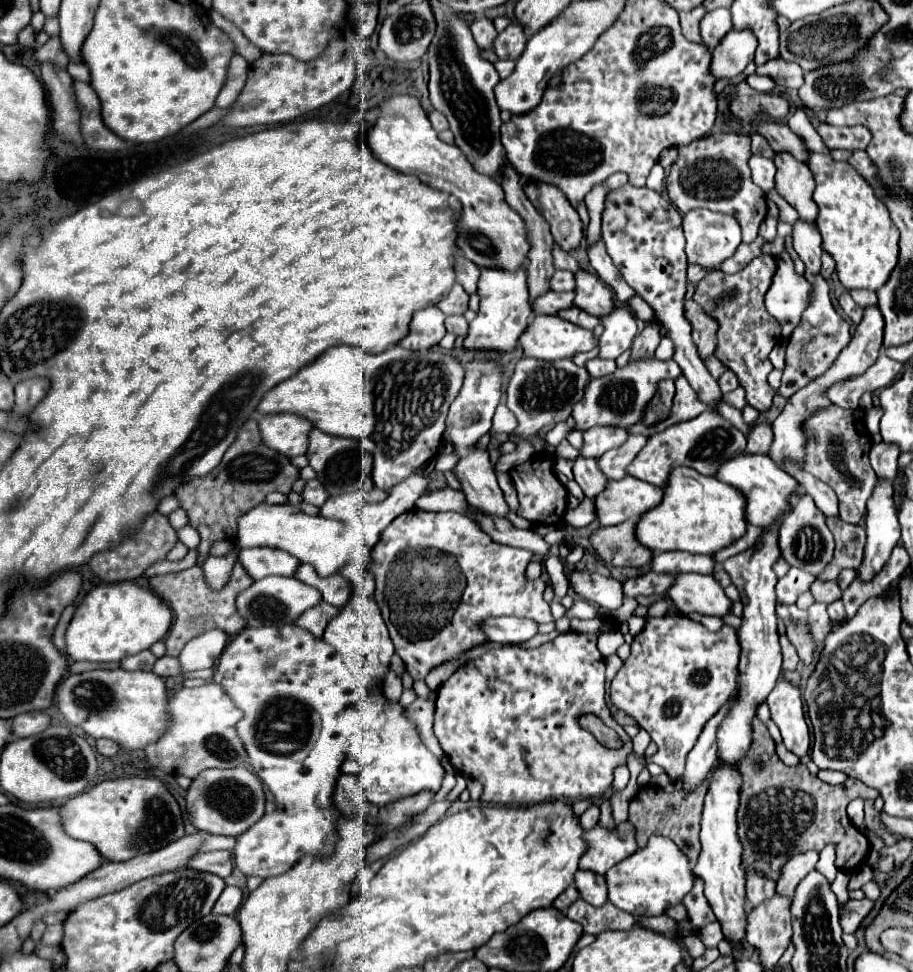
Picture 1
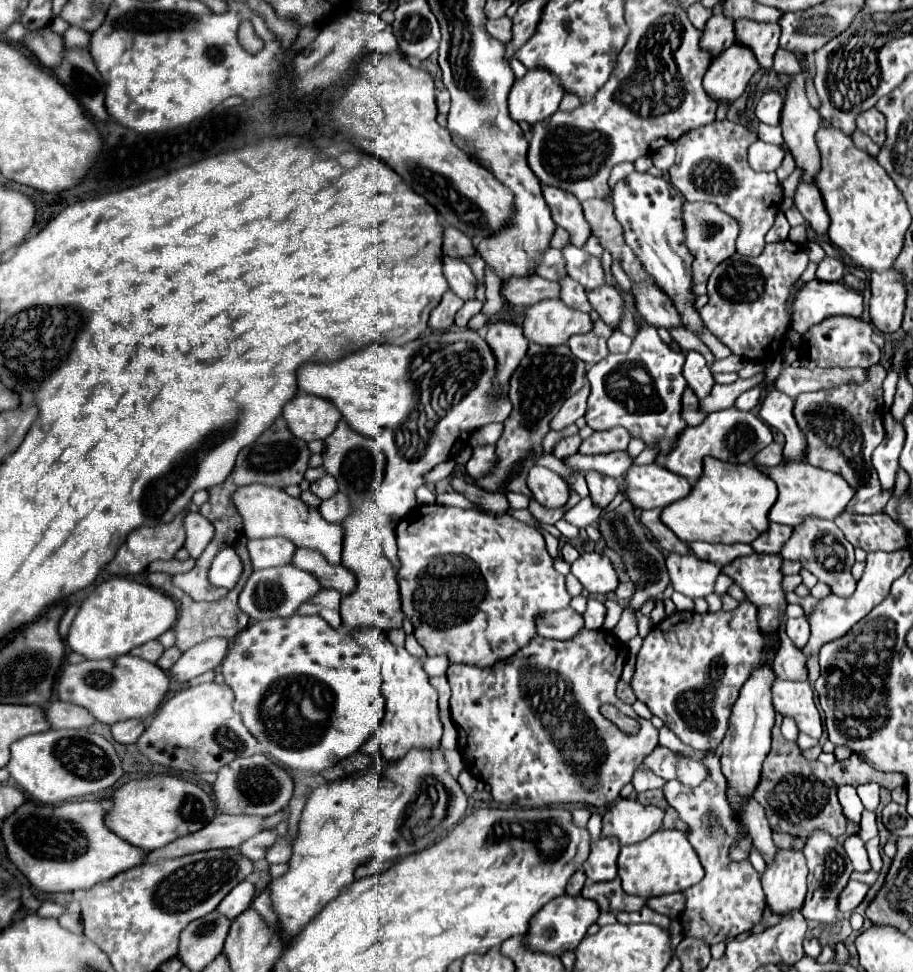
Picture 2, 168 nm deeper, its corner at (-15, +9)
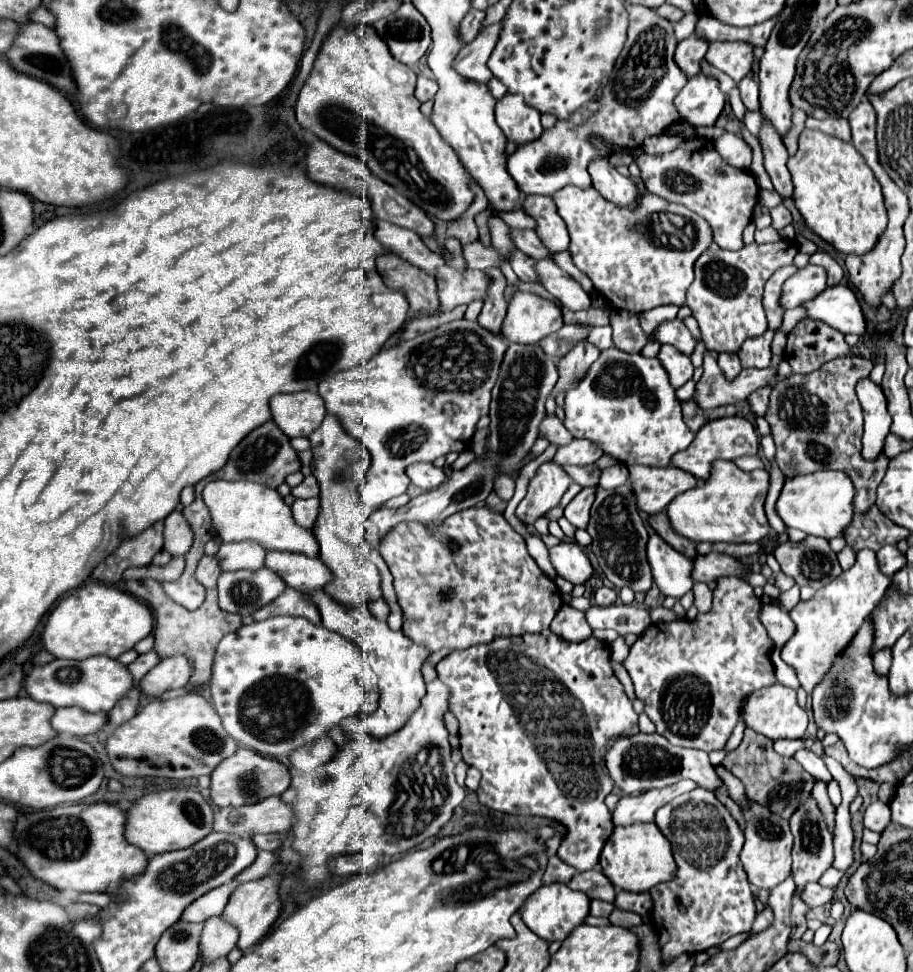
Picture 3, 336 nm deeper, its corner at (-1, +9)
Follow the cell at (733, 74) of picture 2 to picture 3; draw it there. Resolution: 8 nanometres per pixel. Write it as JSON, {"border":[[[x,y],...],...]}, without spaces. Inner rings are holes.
{"border":[[[697,74],[677,94],[675,106],[687,124],[695,128],[713,126],[725,106],[725,94],[719,90],[717,80]]]}

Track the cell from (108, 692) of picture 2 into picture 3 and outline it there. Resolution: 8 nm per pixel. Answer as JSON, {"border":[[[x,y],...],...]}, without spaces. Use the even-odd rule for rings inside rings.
{"border":[[[91,656],[87,660],[53,660],[43,666],[33,666],[25,680],[23,688],[37,702],[59,706],[77,706],[85,712],[109,712],[131,688],[133,676],[121,662],[107,656]]]}

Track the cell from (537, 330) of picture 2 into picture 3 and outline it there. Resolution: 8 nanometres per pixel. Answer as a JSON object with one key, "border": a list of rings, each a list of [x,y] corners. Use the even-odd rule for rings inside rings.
{"border":[[[517,290],[507,306],[501,334],[509,342],[537,344],[561,326],[561,310],[551,300]]]}

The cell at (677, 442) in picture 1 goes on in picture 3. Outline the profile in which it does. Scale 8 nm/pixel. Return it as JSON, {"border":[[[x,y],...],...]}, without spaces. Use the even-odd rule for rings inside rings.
{"border":[[[731,416],[731,418],[719,418],[719,420],[711,420],[707,422],[697,434],[695,440],[691,442],[689,448],[677,452],[673,456],[673,466],[683,468],[687,472],[691,472],[693,476],[697,476],[699,480],[707,480],[713,468],[715,460],[735,460],[739,456],[755,456],[759,452],[759,436],[755,432],[755,426],[741,418],[741,416]]]}

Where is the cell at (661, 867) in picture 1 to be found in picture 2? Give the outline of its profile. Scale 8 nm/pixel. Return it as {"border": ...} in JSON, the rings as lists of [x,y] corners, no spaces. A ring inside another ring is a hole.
{"border":[[[657,830],[647,840],[623,846],[617,859],[618,877],[623,890],[631,896],[663,896],[671,892],[683,892],[703,880],[703,866],[689,844],[687,836],[679,830]]]}

